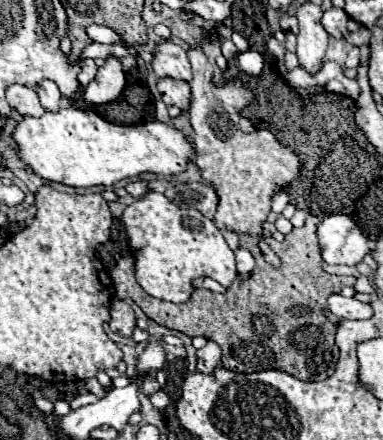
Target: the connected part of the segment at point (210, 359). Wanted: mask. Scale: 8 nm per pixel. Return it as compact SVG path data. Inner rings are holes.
M208 342L198 350L198 372L212 374L220 366L220 346L216 342Z

